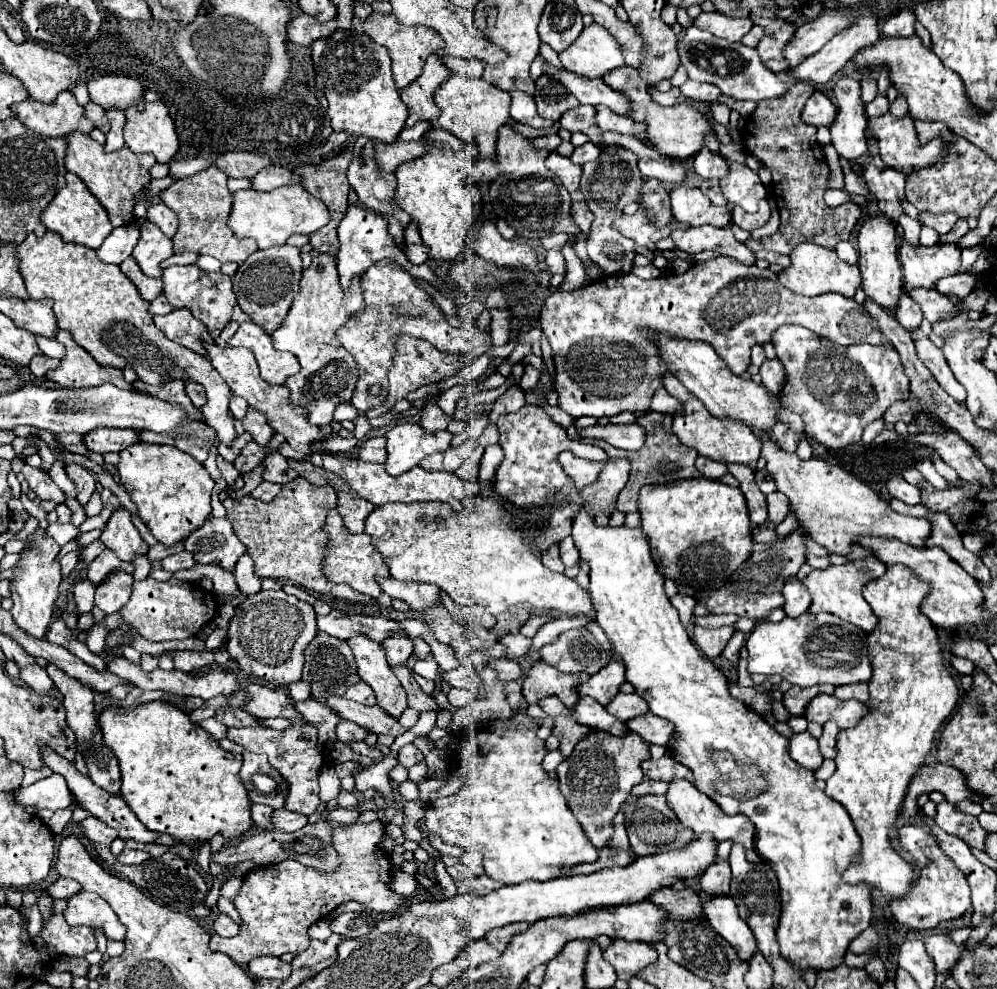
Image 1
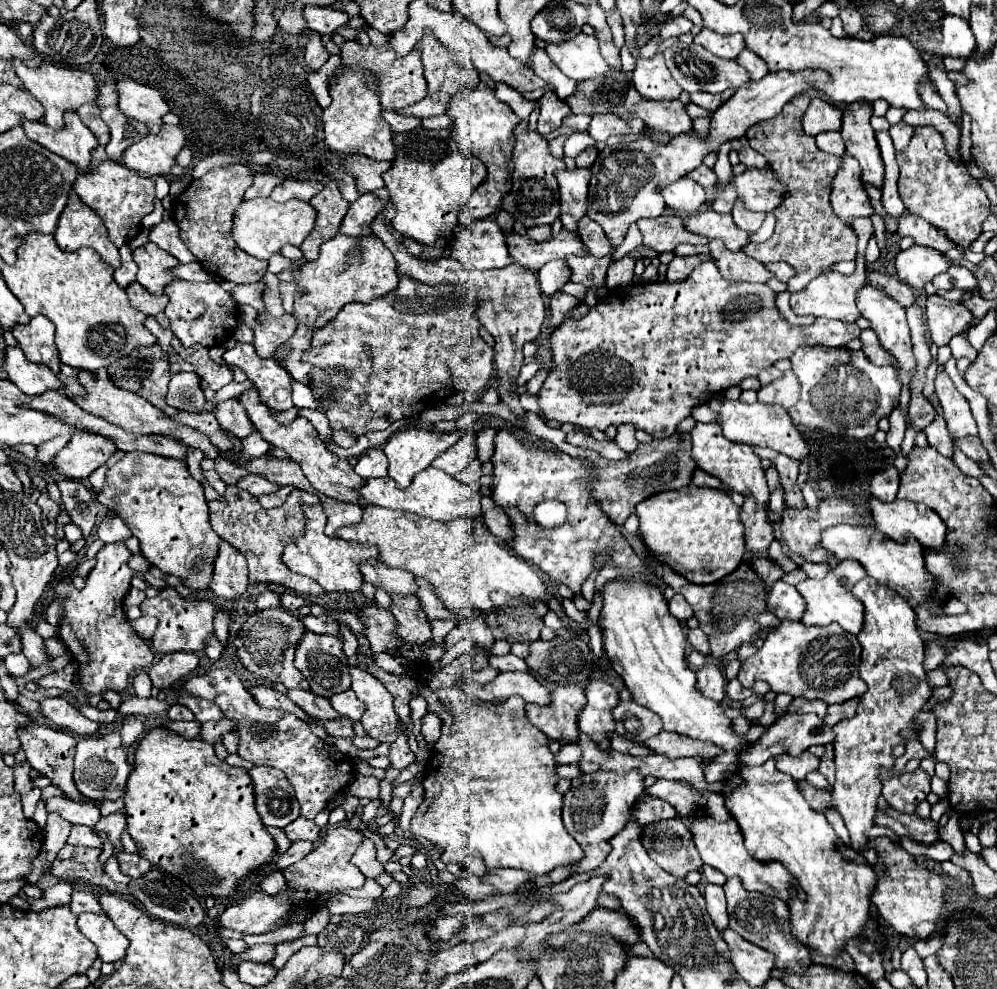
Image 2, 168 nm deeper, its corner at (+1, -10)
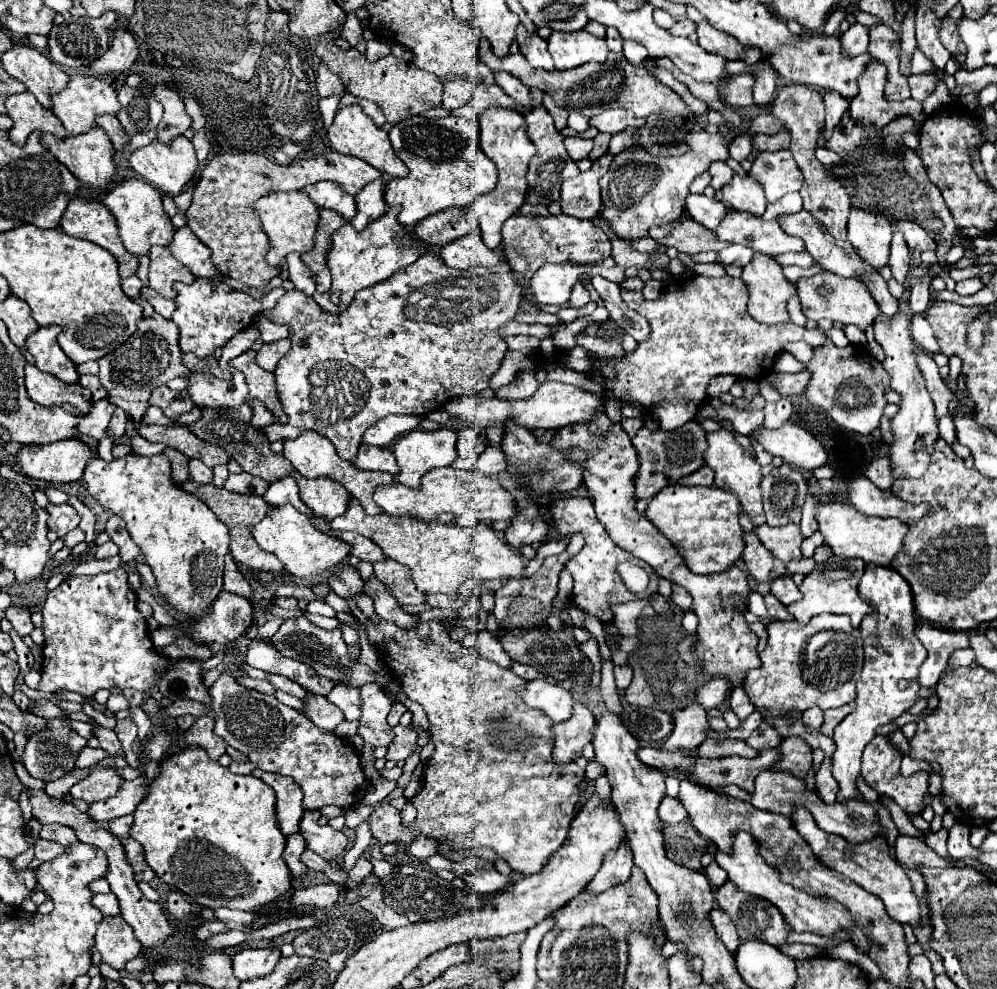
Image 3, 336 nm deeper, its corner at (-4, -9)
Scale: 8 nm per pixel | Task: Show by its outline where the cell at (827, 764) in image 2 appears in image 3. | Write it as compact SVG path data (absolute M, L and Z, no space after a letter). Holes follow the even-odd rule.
M829 757L821 763L821 769L815 775L815 791L817 791L817 795L821 795L823 803L835 803L837 801L839 787L837 787L835 777L831 775L831 759Z

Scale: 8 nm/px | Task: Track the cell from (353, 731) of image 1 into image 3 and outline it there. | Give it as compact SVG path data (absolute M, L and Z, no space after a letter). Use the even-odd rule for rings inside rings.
M307 693L307 699L303 701L303 713L325 731L333 731L343 721L339 707L333 707L325 697L313 693Z

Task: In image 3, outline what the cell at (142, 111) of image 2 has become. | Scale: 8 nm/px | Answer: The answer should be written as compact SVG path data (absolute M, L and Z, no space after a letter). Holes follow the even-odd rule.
M157 85L153 93L155 93L157 101L165 109L163 119L157 125L157 137L159 137L161 143L169 145L173 139L177 139L179 135L183 135L191 127L193 119L187 115L185 103L183 103L183 99L179 97L179 94L175 90L163 87L163 85Z

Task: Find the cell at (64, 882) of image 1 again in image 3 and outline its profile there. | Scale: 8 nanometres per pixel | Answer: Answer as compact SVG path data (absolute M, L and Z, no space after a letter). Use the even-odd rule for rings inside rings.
M113 893L95 895L93 897L93 907L97 907L105 917L107 915L121 915L121 909L117 907L117 897Z

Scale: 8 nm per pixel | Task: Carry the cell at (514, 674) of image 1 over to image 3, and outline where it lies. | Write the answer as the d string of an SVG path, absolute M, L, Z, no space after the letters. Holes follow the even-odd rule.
M535 679L527 683L527 689L521 693L525 703L533 709L543 711L547 717L553 719L553 723L561 723L569 719L573 711L573 695L571 691L563 689L561 685L551 685L543 679Z

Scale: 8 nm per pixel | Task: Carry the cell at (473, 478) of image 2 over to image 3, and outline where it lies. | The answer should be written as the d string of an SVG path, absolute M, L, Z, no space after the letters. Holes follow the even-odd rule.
M487 447L477 459L477 469L485 475L497 475L505 467L507 467L505 455L501 449L495 449L495 447Z

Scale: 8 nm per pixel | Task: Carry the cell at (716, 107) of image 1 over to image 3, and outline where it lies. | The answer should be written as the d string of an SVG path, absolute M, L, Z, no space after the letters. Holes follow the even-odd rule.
M717 161L717 163L711 163L711 167L709 167L709 173L711 173L711 187L713 189L721 189L731 177L733 177L733 171L727 167L727 163L723 163L723 161Z

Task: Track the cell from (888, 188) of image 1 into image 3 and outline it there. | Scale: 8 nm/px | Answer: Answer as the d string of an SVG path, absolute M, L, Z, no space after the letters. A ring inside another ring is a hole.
M881 61L873 63L873 67L865 67L861 79L857 79L859 93L851 99L851 107L849 107L851 117L861 125L873 123L877 133L881 133L881 129L889 121L901 115L911 116L915 125L921 127L923 119L927 117L921 101L915 99L887 101L884 95L885 81L887 81L887 67Z

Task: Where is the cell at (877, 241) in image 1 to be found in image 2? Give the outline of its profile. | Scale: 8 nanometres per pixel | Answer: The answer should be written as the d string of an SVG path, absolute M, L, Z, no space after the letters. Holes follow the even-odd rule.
M866 282L864 288L860 288L860 292L856 294L856 304L858 304L862 316L872 322L872 330L878 334L880 344L896 358L900 382L910 384L910 374L912 374L916 364L914 364L914 354L912 354L912 346L910 346L910 330L908 330L908 324L906 324L904 308L900 304L896 304L896 300L888 298L888 294L882 288L878 288L870 282Z

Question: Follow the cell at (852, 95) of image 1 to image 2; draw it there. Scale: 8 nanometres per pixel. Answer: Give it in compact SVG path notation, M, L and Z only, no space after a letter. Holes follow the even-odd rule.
M844 152L840 158L842 162L832 182L830 202L832 202L836 216L842 218L844 224L848 224L850 218L870 216L874 210L862 186L862 168L858 160L854 160L854 156L850 156L848 152Z

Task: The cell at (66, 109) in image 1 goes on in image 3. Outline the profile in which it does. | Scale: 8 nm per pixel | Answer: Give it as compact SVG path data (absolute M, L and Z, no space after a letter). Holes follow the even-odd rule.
M93 127L93 131L89 131L85 135L73 135L73 137L67 137L67 139L57 139L53 135L43 135L41 145L57 161L61 161L69 171L73 171L73 175L81 183L85 183L91 189L103 191L115 181L115 175L117 175L117 167L115 167L115 161L113 161L115 149L113 149L111 139L105 135L105 131L101 127Z

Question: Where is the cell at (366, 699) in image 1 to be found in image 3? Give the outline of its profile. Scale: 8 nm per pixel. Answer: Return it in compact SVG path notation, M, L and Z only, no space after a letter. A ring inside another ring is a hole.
M339 683L327 695L327 699L343 711L343 715L345 715L347 721L357 721L361 717L361 709L359 709L359 689Z

